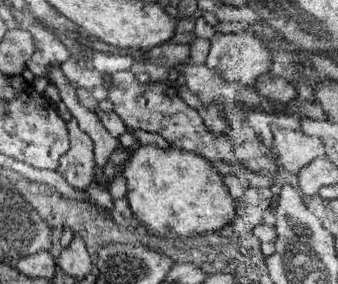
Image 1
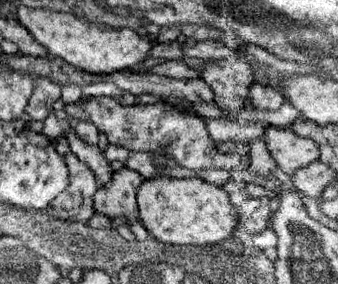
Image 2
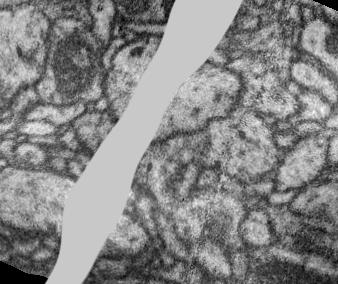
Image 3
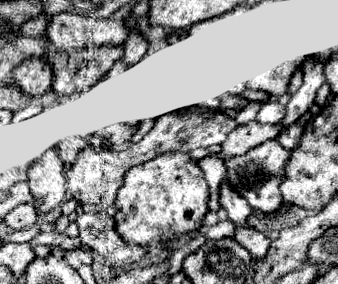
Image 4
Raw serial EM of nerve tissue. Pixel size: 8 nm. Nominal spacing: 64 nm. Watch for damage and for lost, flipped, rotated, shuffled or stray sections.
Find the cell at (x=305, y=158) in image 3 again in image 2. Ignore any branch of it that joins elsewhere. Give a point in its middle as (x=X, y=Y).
(x=291, y=152)

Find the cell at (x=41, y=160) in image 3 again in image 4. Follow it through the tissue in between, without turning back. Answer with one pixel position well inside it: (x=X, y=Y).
(x=273, y=76)

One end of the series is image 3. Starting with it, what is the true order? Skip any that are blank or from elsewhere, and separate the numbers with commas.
3, 4, 1, 2

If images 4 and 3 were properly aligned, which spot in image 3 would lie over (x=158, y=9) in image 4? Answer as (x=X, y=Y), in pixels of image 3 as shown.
(x=132, y=241)

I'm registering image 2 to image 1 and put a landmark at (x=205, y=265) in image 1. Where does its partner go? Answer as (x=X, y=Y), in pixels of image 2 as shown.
(x=210, y=272)

